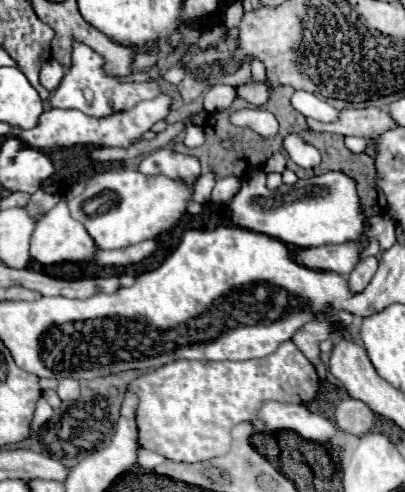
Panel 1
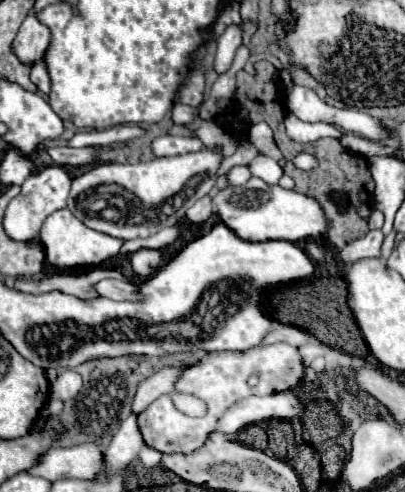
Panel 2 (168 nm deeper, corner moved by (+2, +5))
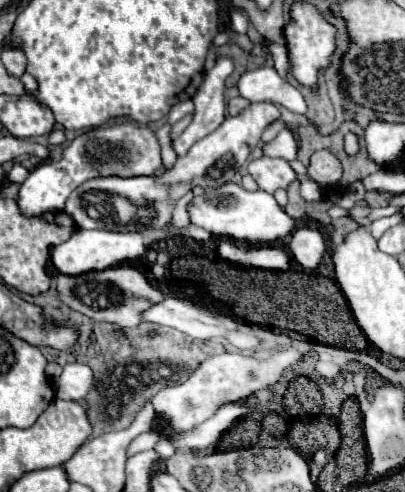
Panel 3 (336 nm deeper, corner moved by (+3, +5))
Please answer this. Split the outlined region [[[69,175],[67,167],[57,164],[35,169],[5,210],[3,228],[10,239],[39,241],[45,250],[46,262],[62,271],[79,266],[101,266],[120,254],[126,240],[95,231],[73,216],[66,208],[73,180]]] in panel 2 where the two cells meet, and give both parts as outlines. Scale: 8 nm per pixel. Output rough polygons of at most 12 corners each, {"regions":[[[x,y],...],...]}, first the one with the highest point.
{"regions":[[[67,167],[35,169],[3,216],[10,239],[38,241],[41,226],[66,208]],[[64,208],[41,226],[46,262],[101,266],[126,240],[95,231]]]}

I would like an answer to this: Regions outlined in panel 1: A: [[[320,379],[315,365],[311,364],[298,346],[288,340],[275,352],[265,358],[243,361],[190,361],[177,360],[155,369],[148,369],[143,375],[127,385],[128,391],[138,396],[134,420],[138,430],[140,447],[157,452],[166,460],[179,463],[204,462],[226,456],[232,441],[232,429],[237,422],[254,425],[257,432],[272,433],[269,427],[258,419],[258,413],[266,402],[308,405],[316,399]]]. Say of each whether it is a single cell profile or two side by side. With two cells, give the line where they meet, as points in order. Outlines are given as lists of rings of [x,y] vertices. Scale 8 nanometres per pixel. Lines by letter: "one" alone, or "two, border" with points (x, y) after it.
A: one

